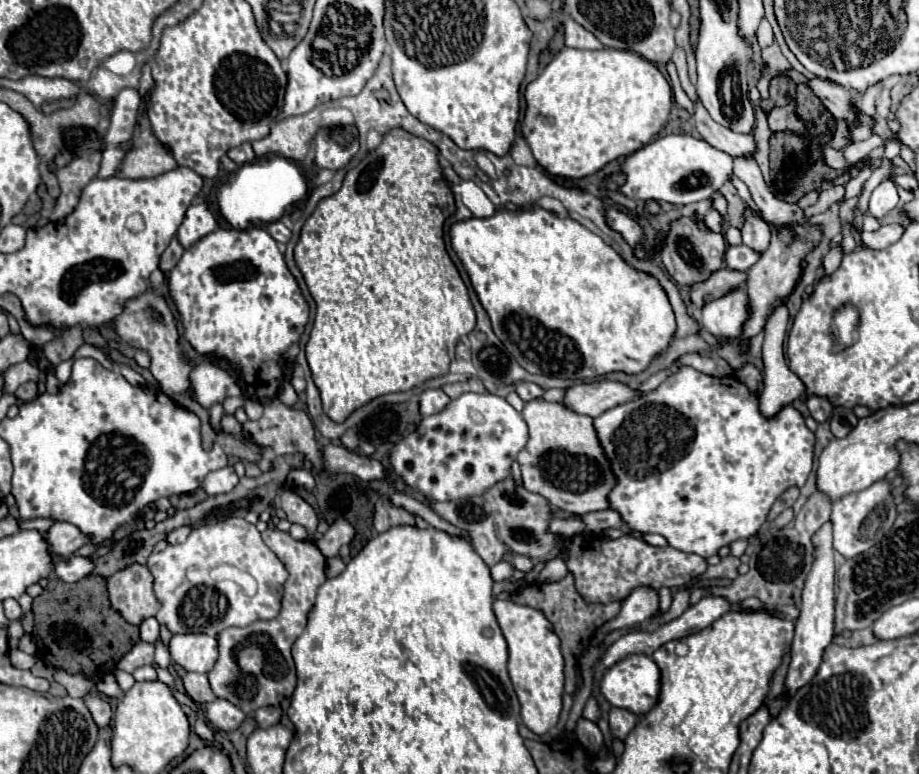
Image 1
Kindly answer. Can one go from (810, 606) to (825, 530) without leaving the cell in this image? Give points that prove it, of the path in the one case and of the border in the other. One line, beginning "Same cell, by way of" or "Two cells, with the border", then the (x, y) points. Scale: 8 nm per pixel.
Same cell, by way of (821, 568)

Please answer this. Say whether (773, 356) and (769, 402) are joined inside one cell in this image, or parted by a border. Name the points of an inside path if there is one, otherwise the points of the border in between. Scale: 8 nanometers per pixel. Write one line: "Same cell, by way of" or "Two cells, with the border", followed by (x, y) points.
Same cell, by way of (775, 380)

